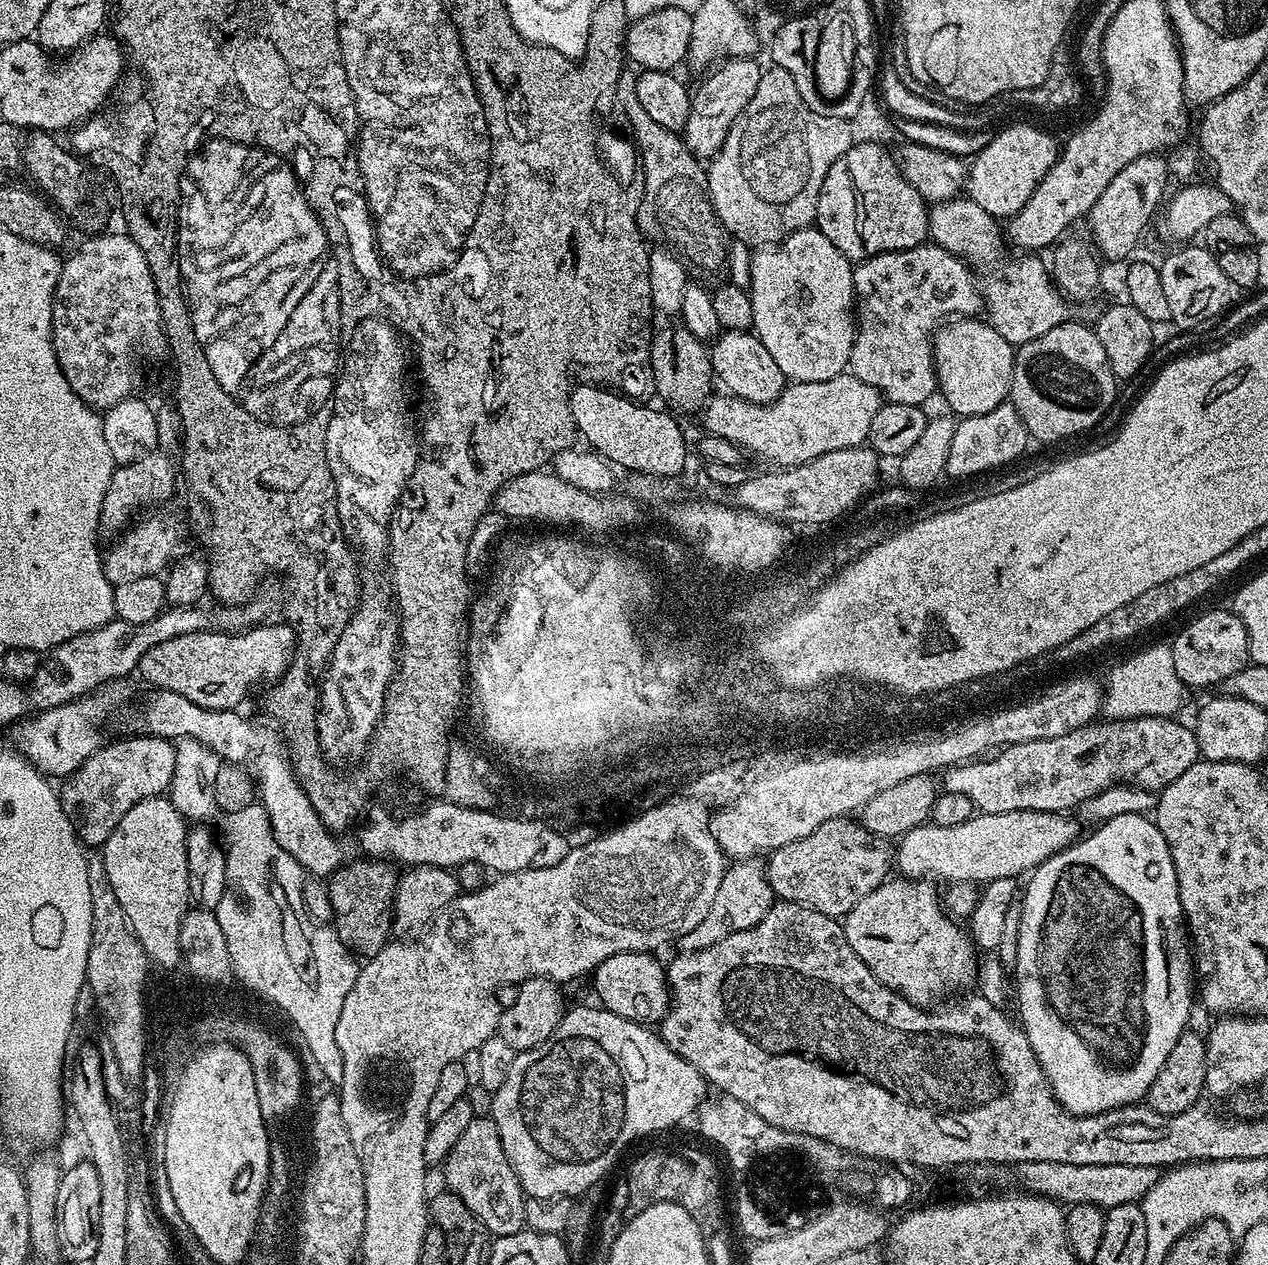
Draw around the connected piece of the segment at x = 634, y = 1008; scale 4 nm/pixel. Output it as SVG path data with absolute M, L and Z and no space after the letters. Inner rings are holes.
M623 952L606 958L594 973L594 996L608 1012L645 1026L664 1019L670 1003L668 974L663 963L655 960L652 952Z

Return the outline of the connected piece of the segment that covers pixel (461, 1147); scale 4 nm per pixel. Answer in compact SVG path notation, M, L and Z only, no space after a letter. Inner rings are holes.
M491 1115L476 1116L466 1126L466 1134L458 1138L458 1146L450 1150L442 1165L447 1191L453 1192L479 1220L493 1237L509 1236L521 1231L524 1223L525 1194L518 1182L516 1172L502 1150L502 1138Z

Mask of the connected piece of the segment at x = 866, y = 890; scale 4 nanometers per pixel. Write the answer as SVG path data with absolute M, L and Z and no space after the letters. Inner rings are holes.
M839 816L833 820L822 822L822 826L818 826L818 830L814 830L814 834L806 834L806 838L798 838L798 842L790 842L786 846L776 848L773 850L773 852L771 852L766 860L768 866L768 881L772 887L773 897L779 898L784 902L801 904L801 906L804 908L809 908L810 910L818 910L818 914L826 914L827 916L835 916L837 918L843 918L847 916L850 910L854 910L854 906L858 906L858 902L862 902L862 898L866 898L866 894L870 894L880 884L884 883L885 880L889 879L890 869L894 864L894 852L891 847L887 848L887 846L884 845L887 843L872 842L876 844L868 844L868 840L870 841L870 834L864 828L863 823L856 821L855 824L855 822L852 821L852 818L849 818L848 816Z

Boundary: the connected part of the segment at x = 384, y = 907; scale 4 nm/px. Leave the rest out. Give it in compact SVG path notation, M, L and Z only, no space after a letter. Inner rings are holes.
M376 858L363 859L353 864L345 863L332 873L327 884L332 916L336 919L334 930L338 938L353 953L369 958L382 951L393 935L392 897L396 894L398 872L395 872L397 869L391 863Z

